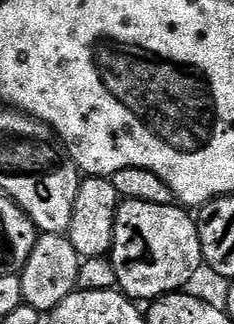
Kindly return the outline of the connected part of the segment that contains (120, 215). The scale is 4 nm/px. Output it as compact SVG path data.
M148 201L119 202L114 226L114 244L108 256L116 269L116 287L123 295L135 301L157 301L183 290L182 287L203 266L202 246L195 216L187 208L174 203L152 205Z

